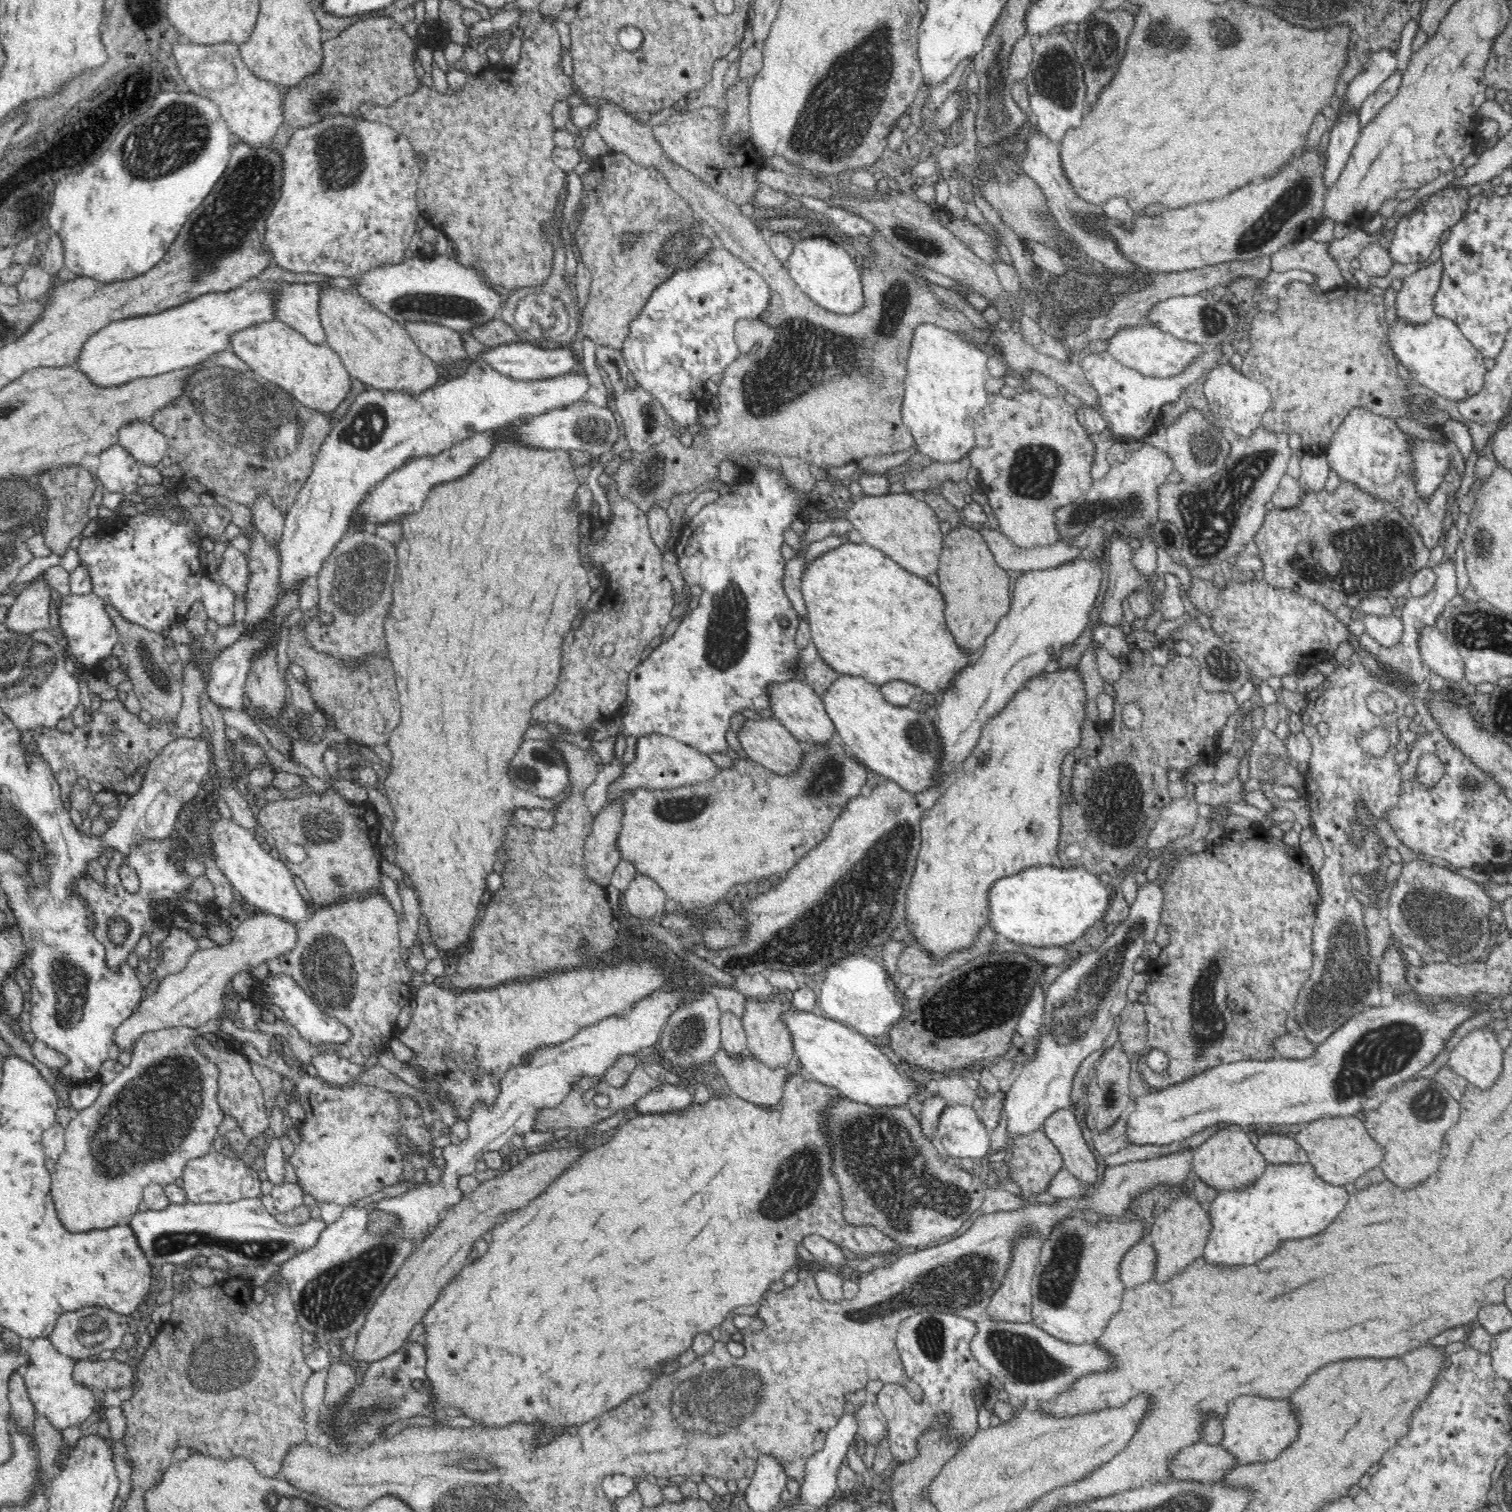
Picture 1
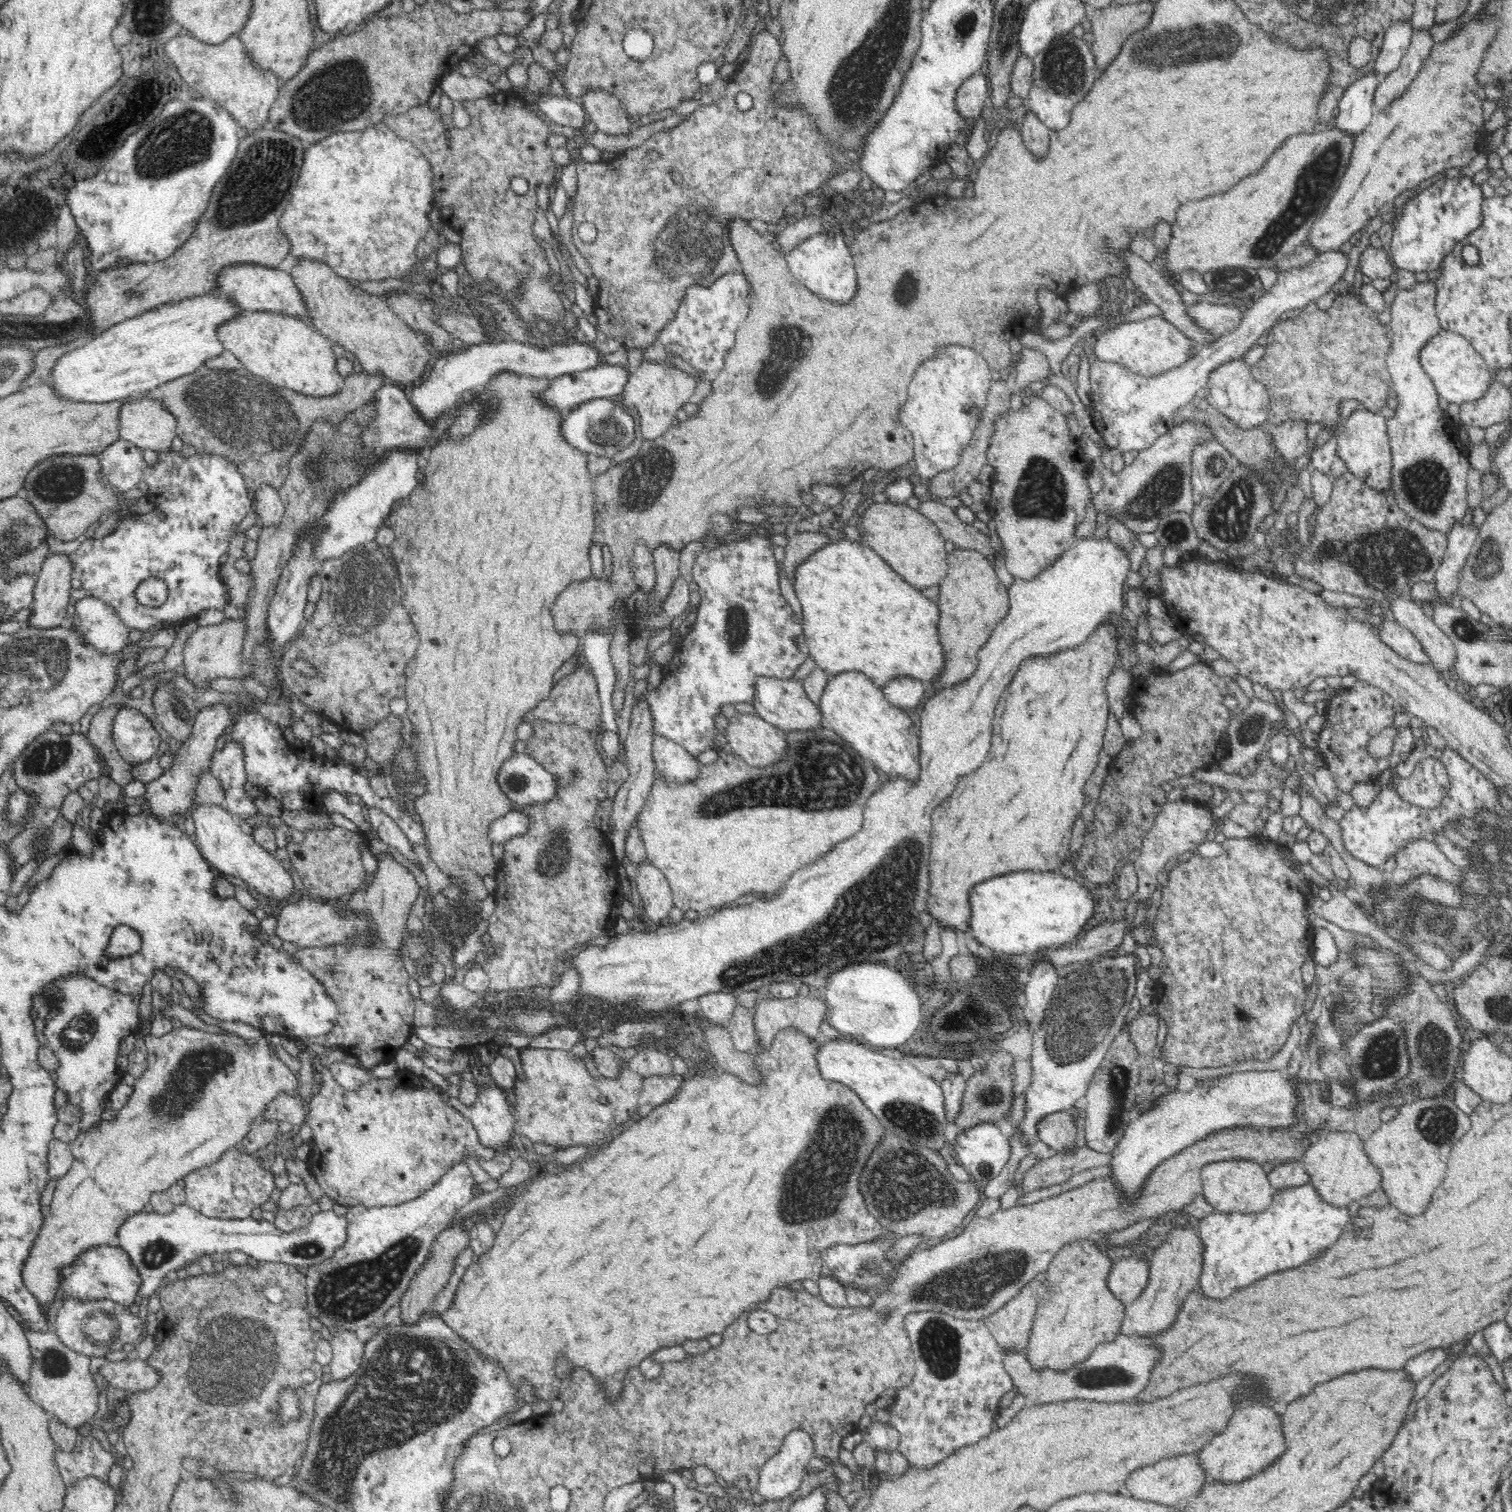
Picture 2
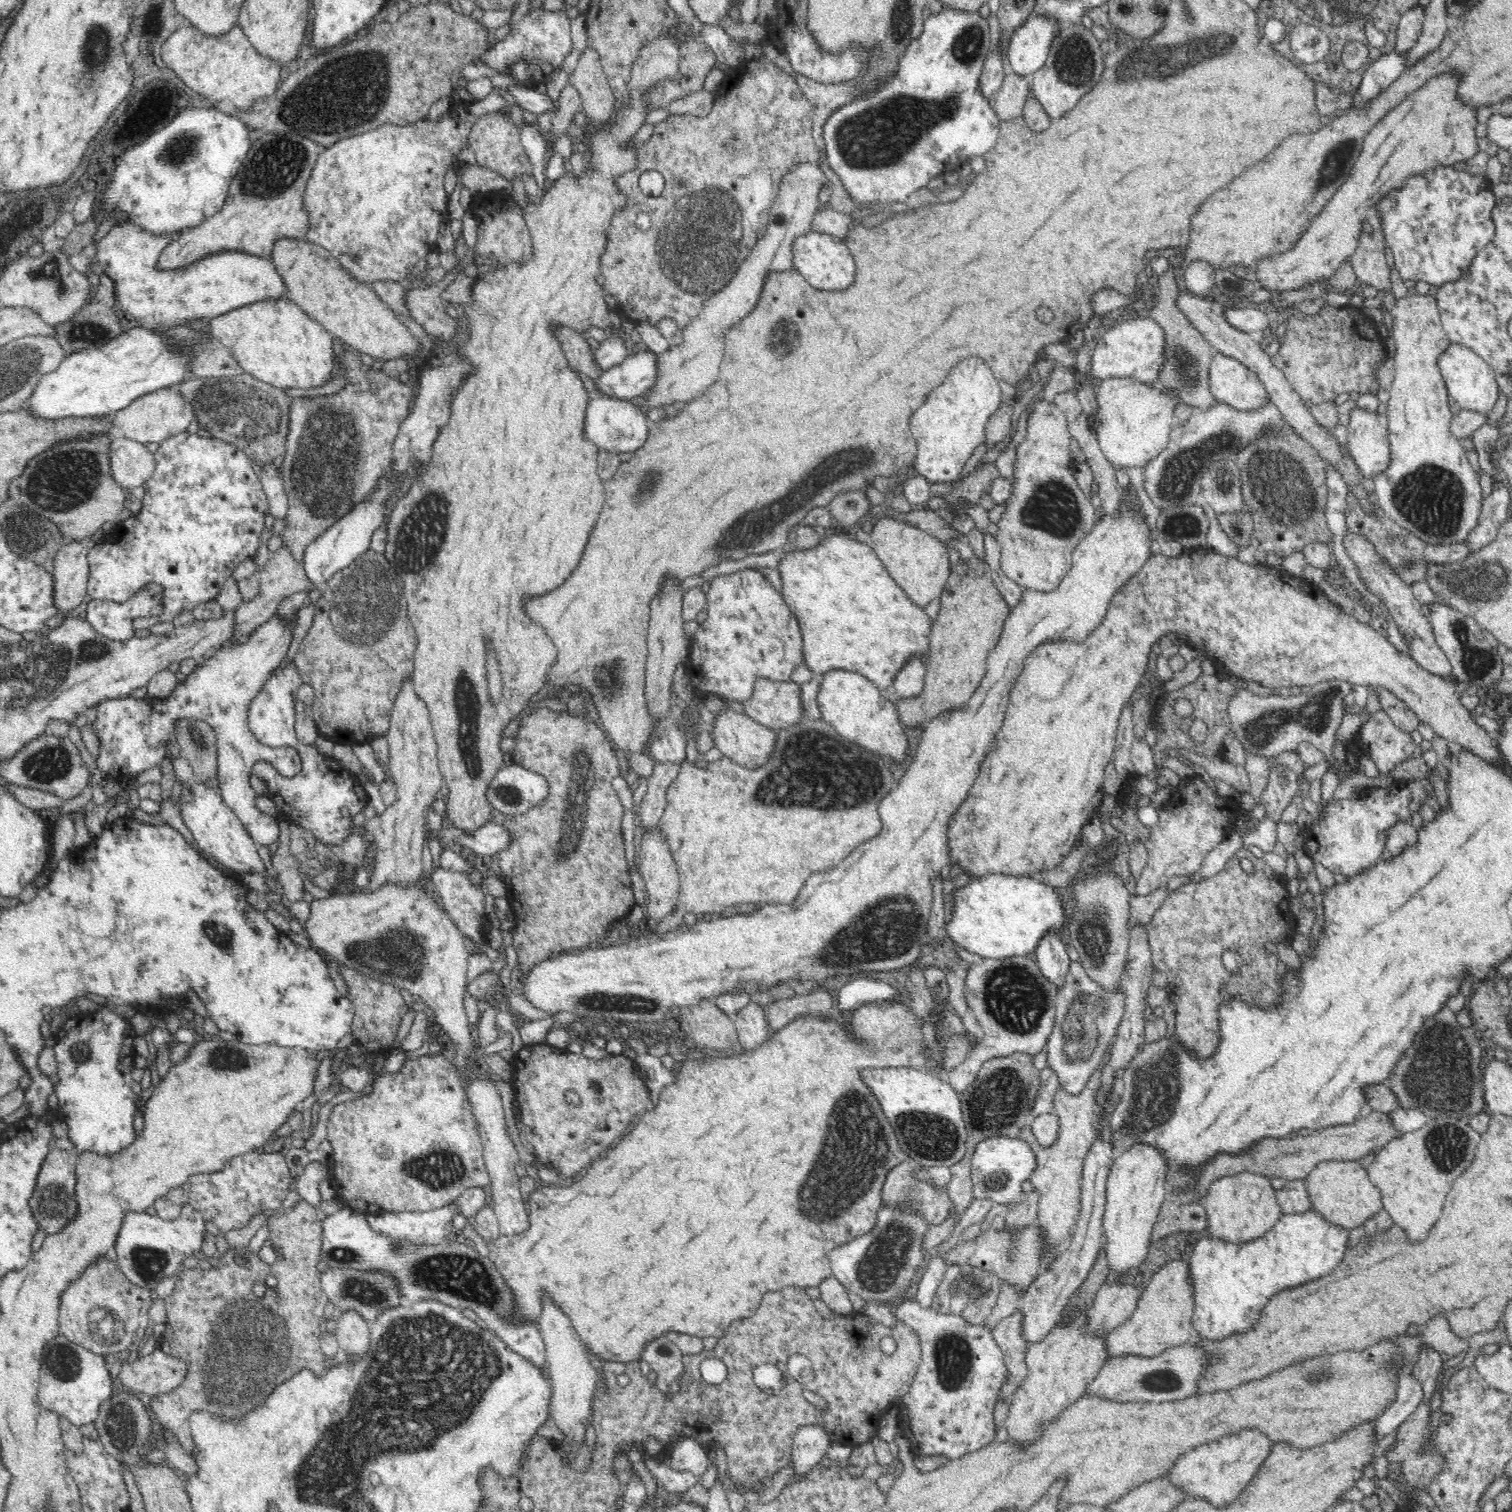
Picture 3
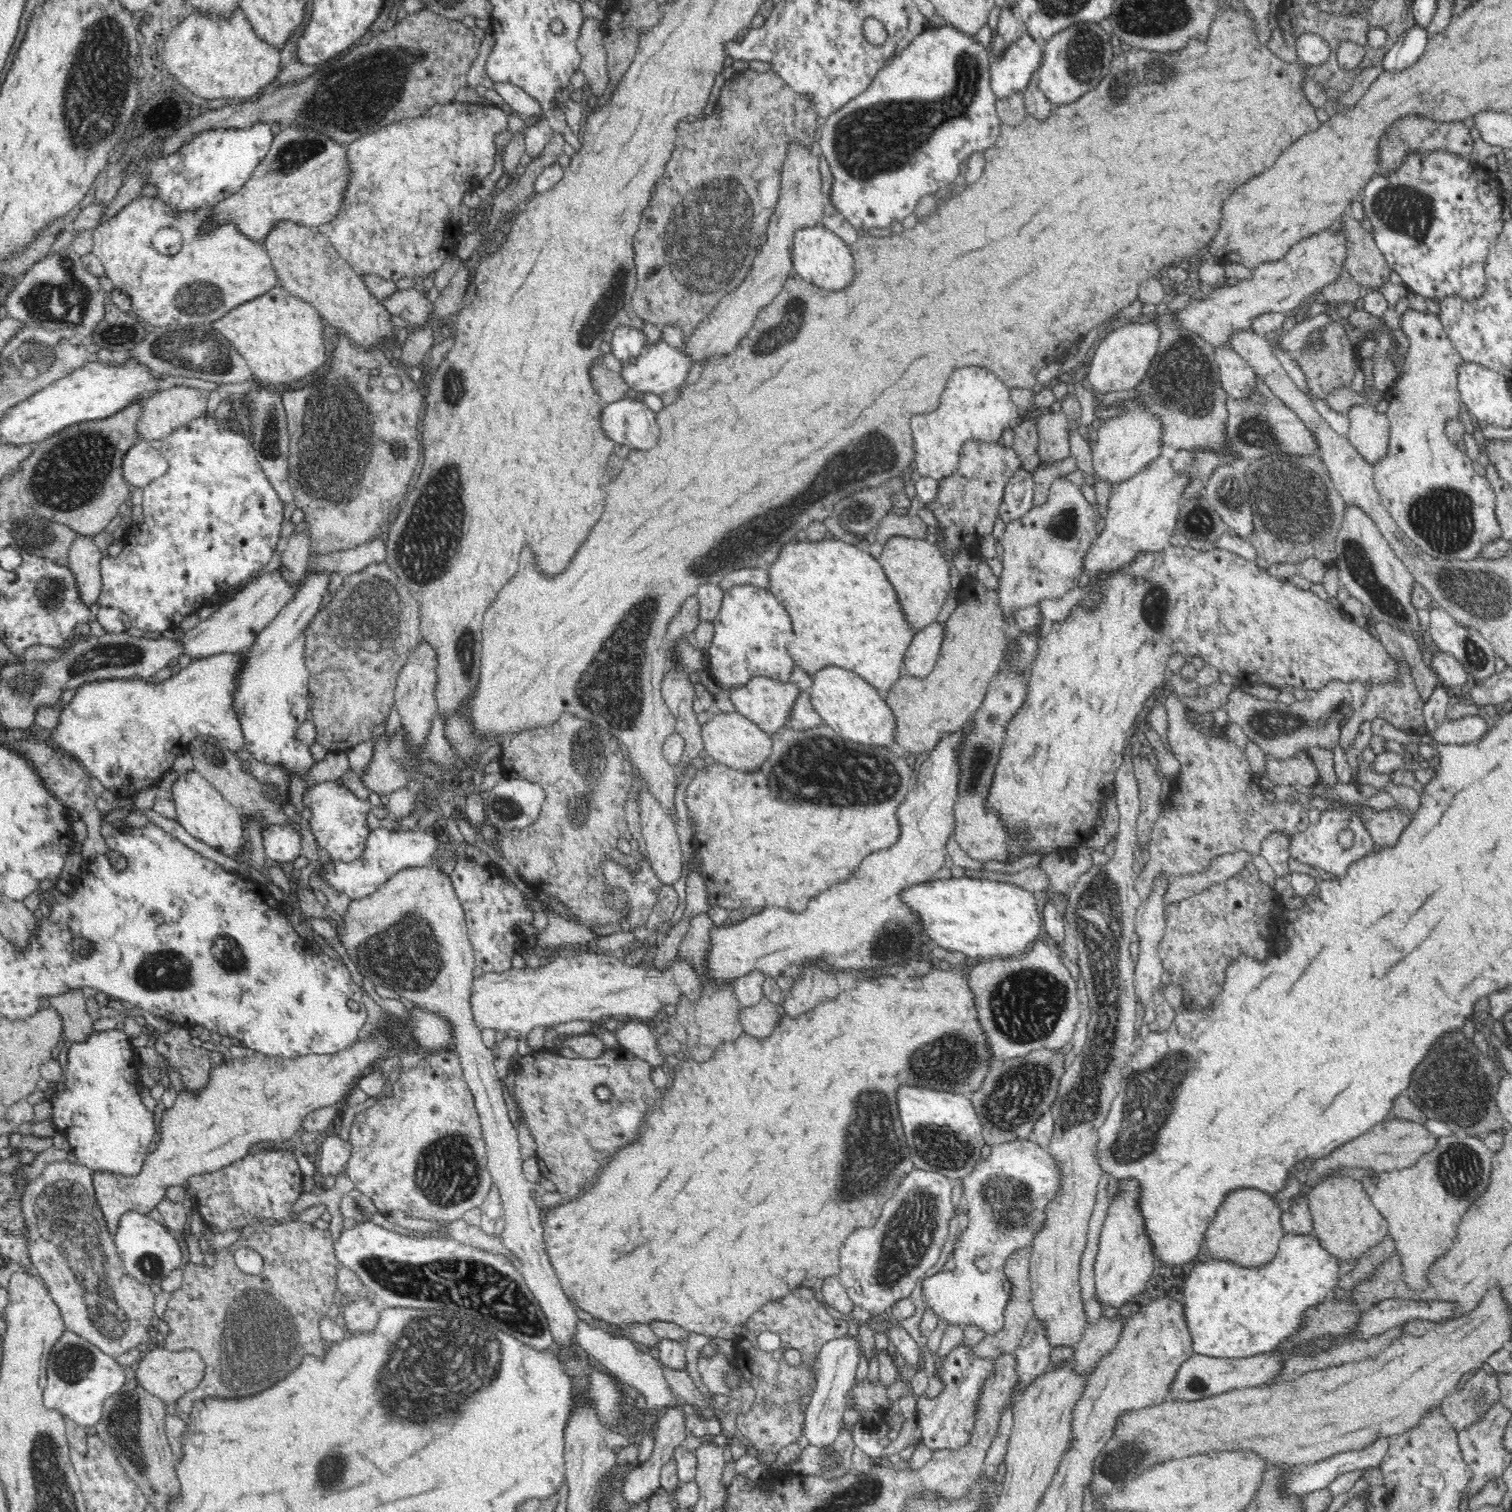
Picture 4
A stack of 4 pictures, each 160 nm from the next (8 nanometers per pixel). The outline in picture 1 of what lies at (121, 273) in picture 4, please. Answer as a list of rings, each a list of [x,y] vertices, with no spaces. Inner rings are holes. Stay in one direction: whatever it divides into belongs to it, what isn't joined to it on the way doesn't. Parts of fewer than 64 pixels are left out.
[[[336,276],[329,278],[326,282],[318,283],[293,283],[285,284],[275,290],[275,316],[290,327],[294,327],[300,334],[304,335],[310,343],[316,345],[326,344],[326,335],[319,317],[319,298],[326,287],[338,288],[338,290],[349,289],[356,293],[359,282],[353,278]]]

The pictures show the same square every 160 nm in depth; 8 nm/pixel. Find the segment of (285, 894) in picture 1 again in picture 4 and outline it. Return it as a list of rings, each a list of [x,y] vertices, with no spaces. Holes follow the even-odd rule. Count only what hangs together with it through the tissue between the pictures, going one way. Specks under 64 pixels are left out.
[[[196,770],[178,775],[171,789],[177,820],[186,832],[233,860],[240,860],[247,850],[248,842],[246,842],[243,823],[236,807],[230,804],[221,792]]]

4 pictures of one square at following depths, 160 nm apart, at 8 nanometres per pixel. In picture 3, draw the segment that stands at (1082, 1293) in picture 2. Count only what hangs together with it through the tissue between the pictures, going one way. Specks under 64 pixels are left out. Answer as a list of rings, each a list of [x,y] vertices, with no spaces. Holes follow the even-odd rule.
[[[1074,1310],[1070,1314],[1063,1314],[1056,1322],[1057,1326],[1049,1332],[1047,1338],[1040,1343],[1030,1343],[1025,1355],[1027,1365],[1027,1376],[1018,1386],[1017,1392],[1011,1397],[1010,1412],[1005,1420],[1005,1427],[1015,1444],[1026,1446],[1042,1436],[1042,1428],[1052,1422],[1054,1418],[1061,1416],[1061,1413],[1074,1405],[1087,1392],[1088,1383],[1093,1382],[1096,1376],[1101,1372],[1103,1365],[1108,1360],[1106,1350],[1106,1337],[1094,1337],[1086,1332],[1087,1312],[1089,1310]]]

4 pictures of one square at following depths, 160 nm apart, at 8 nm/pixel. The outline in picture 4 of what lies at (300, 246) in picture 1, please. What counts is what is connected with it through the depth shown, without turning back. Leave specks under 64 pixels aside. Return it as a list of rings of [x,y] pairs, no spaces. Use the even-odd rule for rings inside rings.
[[[457,99],[446,105],[434,105],[430,110],[416,118],[390,121],[376,132],[361,136],[358,140],[346,145],[351,176],[348,180],[348,186],[346,186],[346,192],[344,192],[344,198],[342,198],[342,208],[334,220],[320,225],[318,231],[328,237],[332,247],[360,276],[362,274],[375,274],[390,281],[400,280],[406,276],[415,279],[431,276],[441,268],[451,254],[455,254],[455,236],[458,233],[453,229],[454,224],[459,219],[458,212],[460,212],[464,194],[474,190],[474,186],[465,186],[464,184],[476,184],[478,180],[484,180],[493,171],[494,160],[496,160],[494,138],[496,138],[496,134],[506,132],[506,130],[508,130],[508,118],[506,112],[502,111],[500,107],[480,103],[461,104]]]

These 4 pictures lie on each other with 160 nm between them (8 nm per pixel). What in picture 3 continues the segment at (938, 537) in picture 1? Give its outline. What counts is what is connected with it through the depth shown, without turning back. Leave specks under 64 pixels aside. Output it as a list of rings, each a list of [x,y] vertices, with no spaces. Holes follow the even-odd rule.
[[[884,516],[875,523],[869,535],[869,543],[877,557],[912,602],[925,608],[934,598],[941,596],[951,572],[947,547],[943,541],[934,534]]]

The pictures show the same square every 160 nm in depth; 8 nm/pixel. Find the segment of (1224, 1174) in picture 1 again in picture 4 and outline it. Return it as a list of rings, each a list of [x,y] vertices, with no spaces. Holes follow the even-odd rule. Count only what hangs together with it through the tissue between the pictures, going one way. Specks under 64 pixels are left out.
[[[1255,1188],[1238,1190],[1230,1194],[1224,1200],[1224,1204],[1220,1204],[1216,1209],[1218,1212],[1212,1220],[1216,1224],[1210,1222],[1210,1228],[1206,1232],[1206,1248],[1210,1250],[1212,1258],[1230,1260],[1246,1268],[1258,1268],[1274,1260],[1278,1252],[1278,1244],[1285,1232],[1281,1223],[1280,1208],[1268,1194],[1262,1194]]]

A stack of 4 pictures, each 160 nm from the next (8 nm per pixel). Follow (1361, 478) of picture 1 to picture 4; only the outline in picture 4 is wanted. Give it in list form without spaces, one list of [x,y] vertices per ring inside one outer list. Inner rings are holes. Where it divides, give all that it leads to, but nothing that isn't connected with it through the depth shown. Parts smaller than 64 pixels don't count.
[[[1370,405],[1352,406],[1349,418],[1349,442],[1371,465],[1387,454],[1391,432],[1387,414],[1380,414]]]

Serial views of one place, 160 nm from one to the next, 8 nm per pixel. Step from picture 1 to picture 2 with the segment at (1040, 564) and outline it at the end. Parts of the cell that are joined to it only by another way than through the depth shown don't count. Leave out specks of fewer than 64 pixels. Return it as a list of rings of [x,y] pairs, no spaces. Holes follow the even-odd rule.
[[[927,497],[921,499],[918,510],[922,512],[924,517],[928,517],[928,519],[932,520],[932,523],[938,527],[940,534],[945,540],[953,542],[956,547],[974,549],[981,552],[984,556],[995,557],[996,555],[1002,555],[1002,557],[1005,558],[1005,556],[1003,556],[1003,546],[1001,546],[1002,541],[997,535],[990,534],[990,536],[988,536],[985,533],[976,530],[972,525],[960,521],[958,516],[955,514],[955,510],[948,508],[948,506],[944,506],[944,504],[941,504],[937,498]]]

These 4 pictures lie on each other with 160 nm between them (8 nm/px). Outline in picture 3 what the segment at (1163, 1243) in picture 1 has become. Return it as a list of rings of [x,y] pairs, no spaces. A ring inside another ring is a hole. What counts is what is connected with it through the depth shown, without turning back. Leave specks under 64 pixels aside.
[[[1171,1259],[1162,1265],[1153,1274],[1146,1288],[1140,1292],[1136,1308],[1130,1314],[1130,1318],[1106,1337],[1108,1357],[1134,1355],[1152,1359],[1166,1353],[1168,1349],[1194,1342],[1194,1297],[1190,1286],[1191,1274],[1186,1261]]]

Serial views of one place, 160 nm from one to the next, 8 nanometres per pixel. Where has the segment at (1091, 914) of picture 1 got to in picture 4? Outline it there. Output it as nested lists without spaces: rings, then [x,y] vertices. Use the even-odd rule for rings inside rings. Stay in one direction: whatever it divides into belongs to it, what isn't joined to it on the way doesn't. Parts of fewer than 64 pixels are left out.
[[[978,876],[934,880],[902,890],[901,901],[918,917],[926,936],[946,950],[970,956],[970,962],[994,957],[1020,956],[1041,943],[1040,912],[1036,898],[1032,891],[1025,890],[1020,885],[995,882]]]

